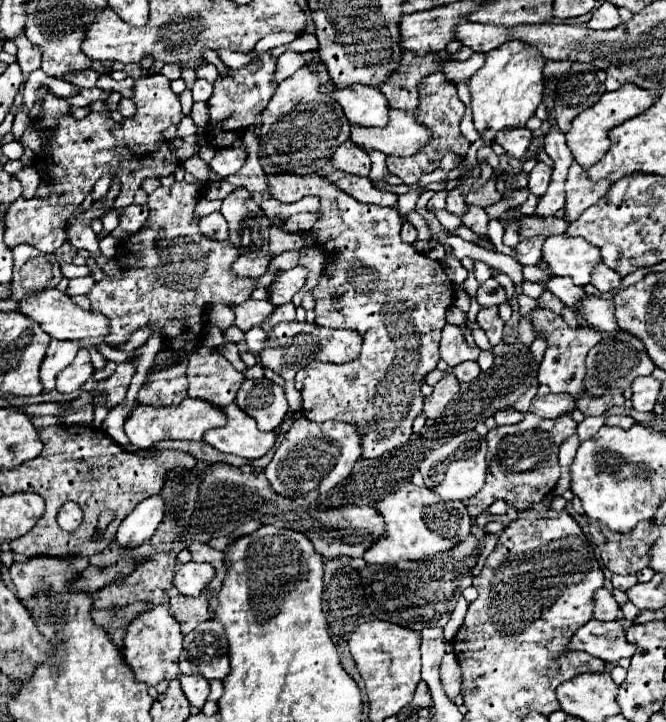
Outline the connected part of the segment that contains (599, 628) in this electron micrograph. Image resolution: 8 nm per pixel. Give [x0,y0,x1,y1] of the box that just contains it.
[571,621,635,663]

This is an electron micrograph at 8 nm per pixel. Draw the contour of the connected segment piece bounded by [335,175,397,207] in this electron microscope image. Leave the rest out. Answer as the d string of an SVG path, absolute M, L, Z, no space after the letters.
M351 175L351 177L343 177L335 181L335 185L339 185L339 189L343 189L345 193L349 193L361 203L371 203L379 207L397 207L397 195L377 189L369 177Z

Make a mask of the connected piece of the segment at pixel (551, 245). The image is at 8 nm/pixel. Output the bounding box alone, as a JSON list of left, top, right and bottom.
[543,235,601,285]

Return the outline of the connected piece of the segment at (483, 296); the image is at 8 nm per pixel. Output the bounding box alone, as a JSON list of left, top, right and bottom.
[477,277,507,307]

